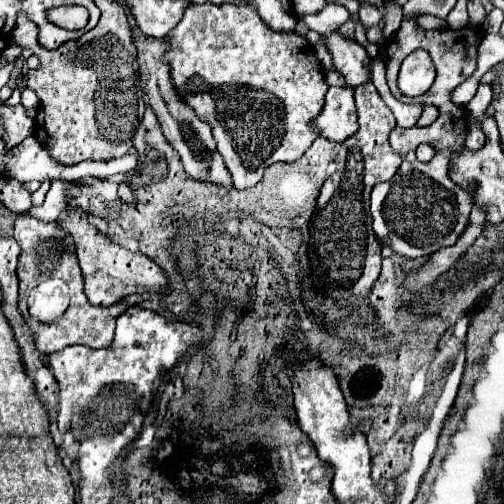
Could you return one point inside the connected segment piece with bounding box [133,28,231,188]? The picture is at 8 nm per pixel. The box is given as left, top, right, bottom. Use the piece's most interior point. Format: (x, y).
(191, 137)

